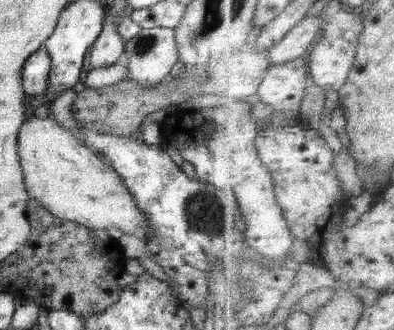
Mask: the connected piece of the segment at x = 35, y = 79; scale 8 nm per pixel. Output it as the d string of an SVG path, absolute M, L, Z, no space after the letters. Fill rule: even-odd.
M43 45L23 64L21 81L24 93L31 96L45 94L49 72L51 72L51 58Z

